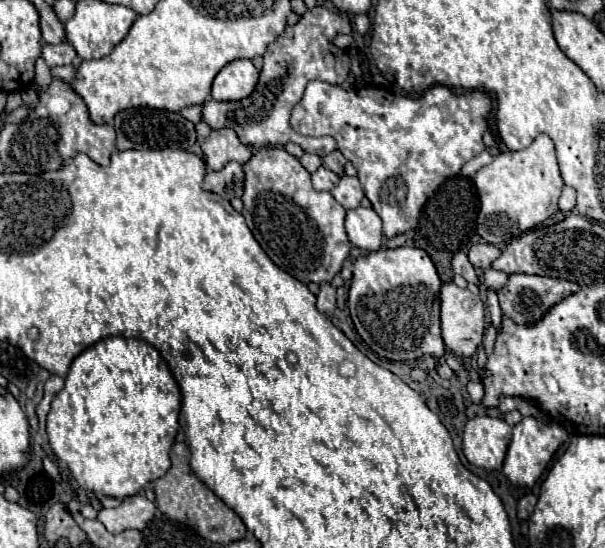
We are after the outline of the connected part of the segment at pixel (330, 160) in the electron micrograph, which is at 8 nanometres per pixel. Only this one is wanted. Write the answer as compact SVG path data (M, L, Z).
M335 149L333 153L329 153L329 155L323 157L323 167L327 167L329 171L333 171L333 173L337 173L337 175L343 175L345 163L347 163L347 159L345 159L337 149Z

